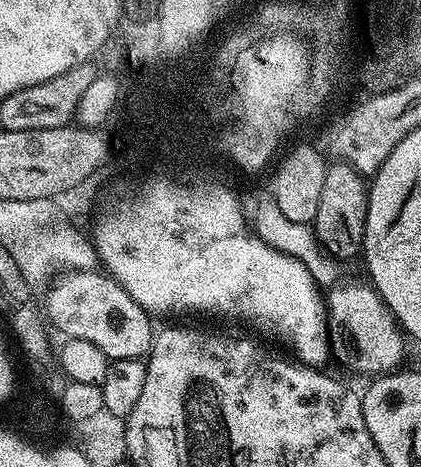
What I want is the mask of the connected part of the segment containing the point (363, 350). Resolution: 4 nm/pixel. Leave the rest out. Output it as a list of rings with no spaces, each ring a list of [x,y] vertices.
[[[363,283],[330,288],[331,296],[328,294],[325,299],[329,334],[338,346],[340,343],[347,347],[347,359],[357,370],[364,371],[367,377],[378,377],[396,370],[402,364],[399,362],[403,359],[405,332],[375,288]]]

